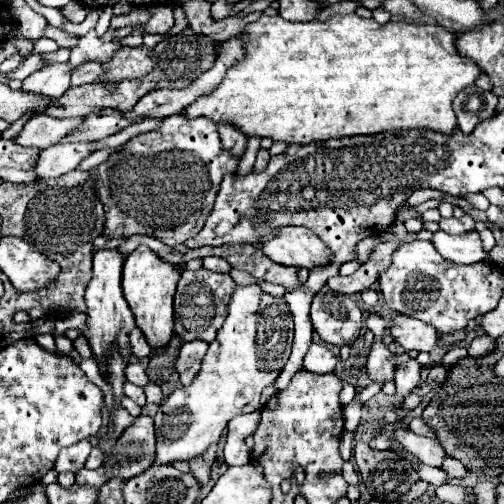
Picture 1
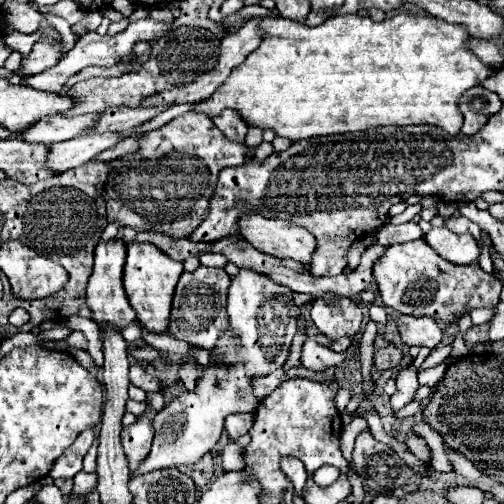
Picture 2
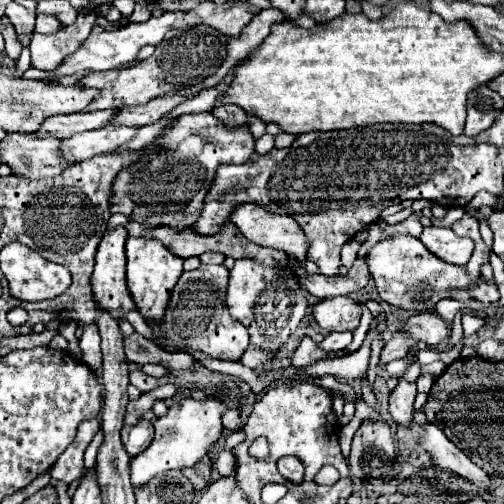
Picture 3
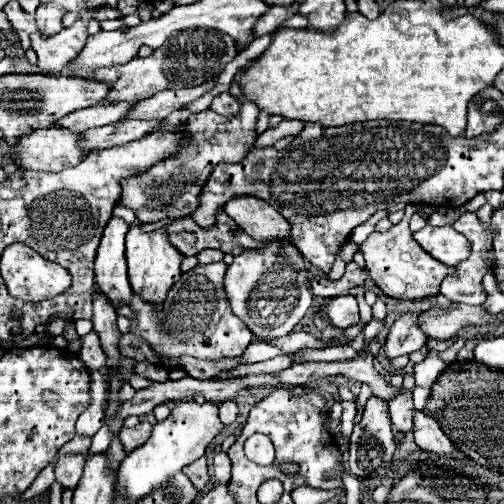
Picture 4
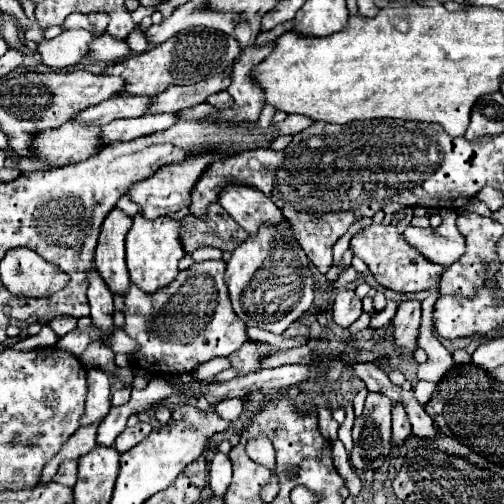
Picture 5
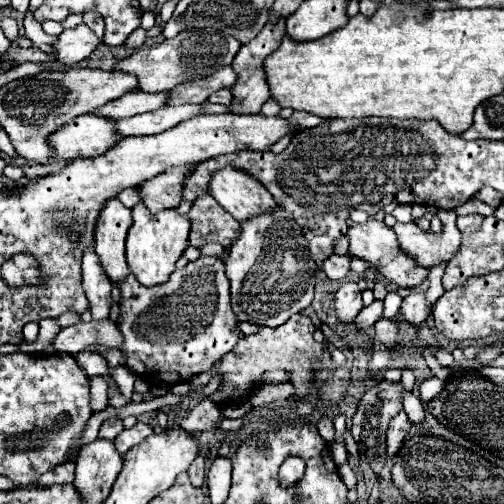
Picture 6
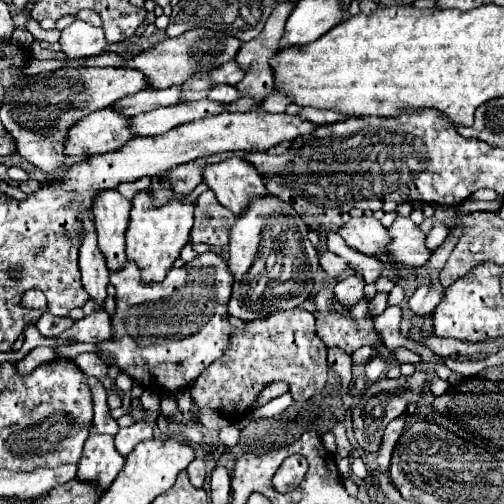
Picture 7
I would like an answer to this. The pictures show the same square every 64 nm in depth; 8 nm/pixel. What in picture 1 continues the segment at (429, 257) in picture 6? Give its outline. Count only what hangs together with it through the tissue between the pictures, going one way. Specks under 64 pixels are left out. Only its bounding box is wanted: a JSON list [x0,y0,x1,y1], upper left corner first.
[432,230,488,264]

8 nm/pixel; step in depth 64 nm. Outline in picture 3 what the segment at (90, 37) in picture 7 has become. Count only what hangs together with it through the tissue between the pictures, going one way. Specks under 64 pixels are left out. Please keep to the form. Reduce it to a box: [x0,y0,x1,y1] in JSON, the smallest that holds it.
[30,12,96,70]

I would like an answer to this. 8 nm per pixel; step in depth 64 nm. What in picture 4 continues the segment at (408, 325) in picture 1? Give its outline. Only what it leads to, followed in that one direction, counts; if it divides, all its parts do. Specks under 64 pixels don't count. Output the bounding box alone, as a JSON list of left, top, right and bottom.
[418,304,494,340]

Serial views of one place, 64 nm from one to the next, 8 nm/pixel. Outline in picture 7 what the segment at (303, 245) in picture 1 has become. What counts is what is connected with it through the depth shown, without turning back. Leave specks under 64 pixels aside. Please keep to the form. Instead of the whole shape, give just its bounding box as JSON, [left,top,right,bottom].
[204,158,270,216]

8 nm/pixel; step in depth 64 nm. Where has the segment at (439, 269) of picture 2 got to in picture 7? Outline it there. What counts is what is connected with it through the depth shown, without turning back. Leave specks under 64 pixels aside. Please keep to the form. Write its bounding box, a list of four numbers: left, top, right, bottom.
[338,216,398,266]

